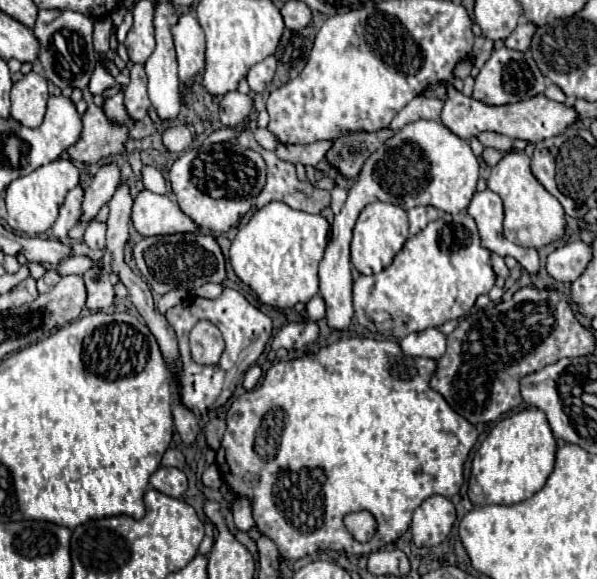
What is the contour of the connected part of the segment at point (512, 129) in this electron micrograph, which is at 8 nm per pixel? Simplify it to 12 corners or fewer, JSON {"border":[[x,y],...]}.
{"border":[[447,84],[441,122],[465,140],[485,130],[541,142],[579,120],[545,94],[489,106]]}

